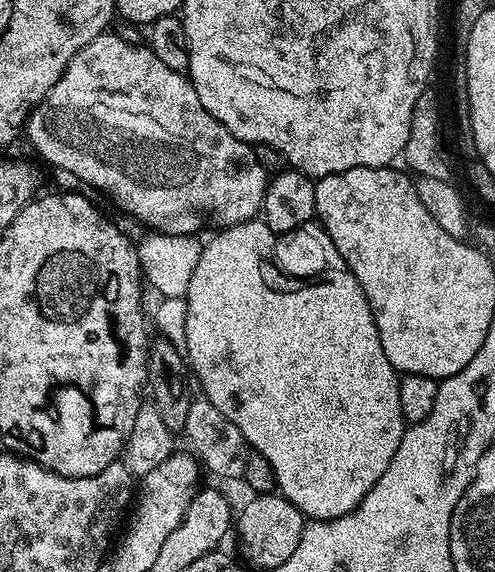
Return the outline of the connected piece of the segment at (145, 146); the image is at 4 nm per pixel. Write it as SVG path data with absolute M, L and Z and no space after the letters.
M111 30L93 38L89 46L85 46L71 59L69 66L63 71L63 76L52 86L38 108L33 109L27 117L25 136L31 139L31 144L39 151L41 159L48 160L53 167L60 168L63 172L72 172L77 179L84 180L95 188L104 188L109 195L115 196L116 202L125 211L132 212L137 219L144 220L147 224L167 224L186 212L208 212L219 223L218 227L225 229L235 224L243 224L246 220L256 219L263 211L269 174L261 166L261 162L257 162L254 147L244 140L233 138L233 134L229 134L229 130L225 130L225 126L221 126L221 122L217 122L217 118L213 118L213 114L209 114L209 110L201 106L201 98L197 98L195 87L184 73L169 70L169 66L165 66L165 62L161 62L161 58L157 58L157 54L153 54L150 47L130 44Z

